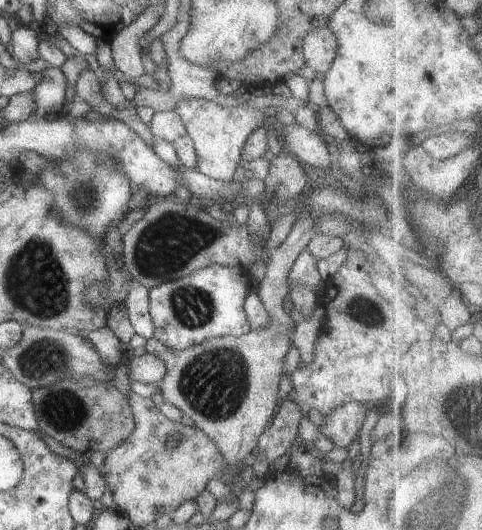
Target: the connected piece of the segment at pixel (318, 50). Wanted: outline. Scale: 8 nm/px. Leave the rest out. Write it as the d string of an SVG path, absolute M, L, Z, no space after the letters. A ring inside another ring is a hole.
M328 26L309 32L302 43L307 56L305 66L316 72L325 72L336 58L338 43Z

